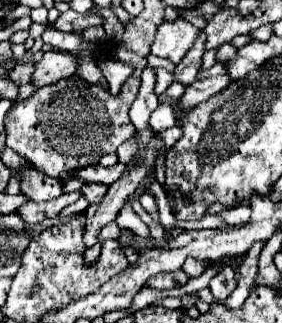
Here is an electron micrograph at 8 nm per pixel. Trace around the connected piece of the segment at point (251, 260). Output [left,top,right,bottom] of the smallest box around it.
[223,241,265,307]

